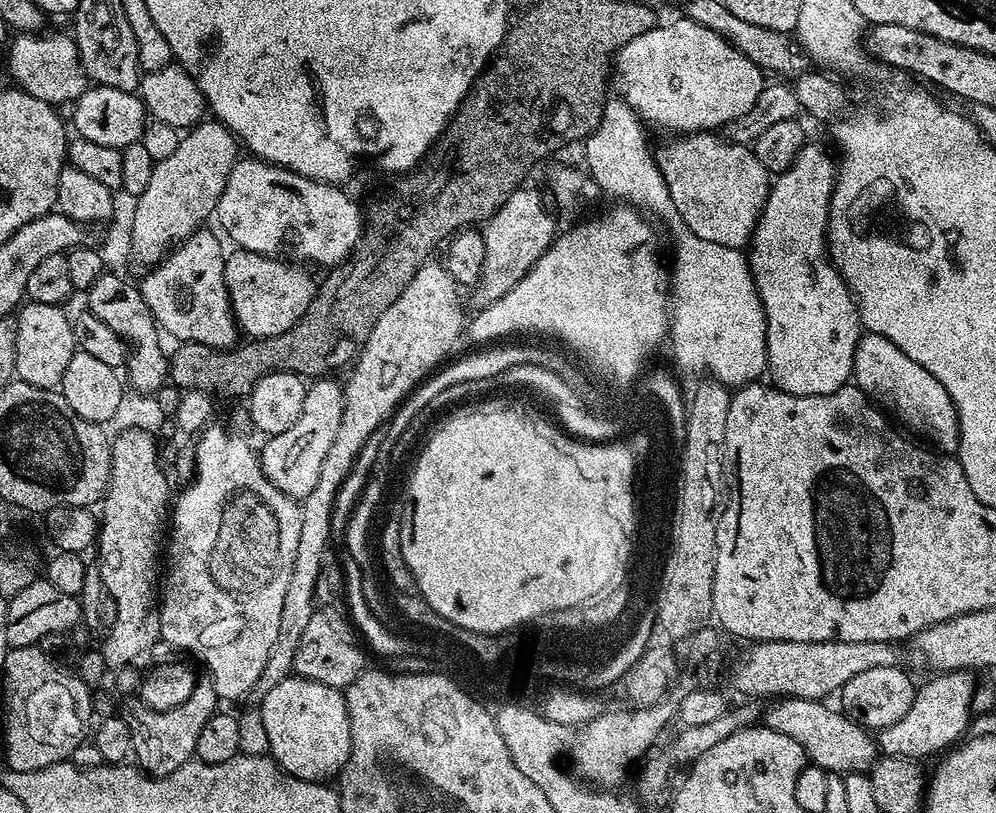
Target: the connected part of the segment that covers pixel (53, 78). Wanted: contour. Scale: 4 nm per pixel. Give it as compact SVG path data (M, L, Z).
M21 32L11 37L7 45L8 72L24 91L42 98L42 102L58 106L62 102L75 102L90 87L88 75L78 54L78 46L71 35L60 32Z

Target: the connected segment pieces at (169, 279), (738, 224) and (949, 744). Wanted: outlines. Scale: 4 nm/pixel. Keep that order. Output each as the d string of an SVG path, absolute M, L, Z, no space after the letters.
M204 231L193 232L175 245L159 264L149 267L138 287L157 325L165 333L168 331L173 341L198 342L211 348L234 348L238 344L238 325L226 286L226 248L220 245L219 235L216 237L214 233Z
M693 132L672 138L669 144L655 149L656 165L670 190L670 198L687 226L689 233L697 240L718 242L718 246L743 249L751 241L752 231L756 229L762 210L766 206L770 174L762 162L758 162L755 151L747 144L734 144L712 132Z
M968 670L942 672L933 675L933 680L926 681L924 685L921 683L917 687L912 708L906 710L906 714L902 718L898 718L898 722L879 729L879 751L886 756L901 756L907 760L920 762L923 761L923 756L932 756L935 752L943 753L945 750L951 749L967 733L968 725L974 716L972 699L976 696L976 680L972 676L975 675Z

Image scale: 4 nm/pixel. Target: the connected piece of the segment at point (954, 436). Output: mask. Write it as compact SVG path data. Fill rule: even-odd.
M871 331L861 335L854 354L852 380L857 388L868 395L869 400L893 417L896 415L906 427L921 432L935 451L941 454L959 453L958 414L950 394L946 394L946 386L942 386L942 382L938 382L930 370L922 370L918 362L910 362L910 358L906 358L906 354L902 354L902 350L890 342L890 338Z

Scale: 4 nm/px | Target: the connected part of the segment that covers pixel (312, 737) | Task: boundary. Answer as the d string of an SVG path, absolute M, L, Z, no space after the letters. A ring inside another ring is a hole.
M293 674L278 682L258 707L270 738L269 753L285 772L303 780L328 782L344 771L352 743L350 714L341 689Z

